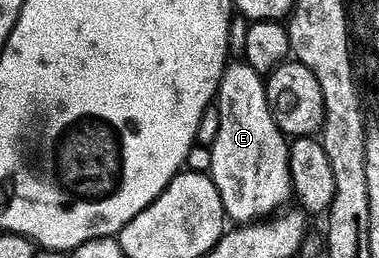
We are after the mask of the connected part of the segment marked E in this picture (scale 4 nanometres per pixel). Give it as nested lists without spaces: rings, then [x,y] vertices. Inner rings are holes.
[[[244,60],[227,63],[218,86],[217,108],[218,133],[215,134],[214,145],[210,148],[211,168],[208,168],[208,175],[214,181],[216,190],[220,190],[227,217],[235,225],[245,226],[281,213],[287,207],[285,204],[291,203],[294,194],[289,166],[291,141],[282,133],[270,110],[263,75]]]

